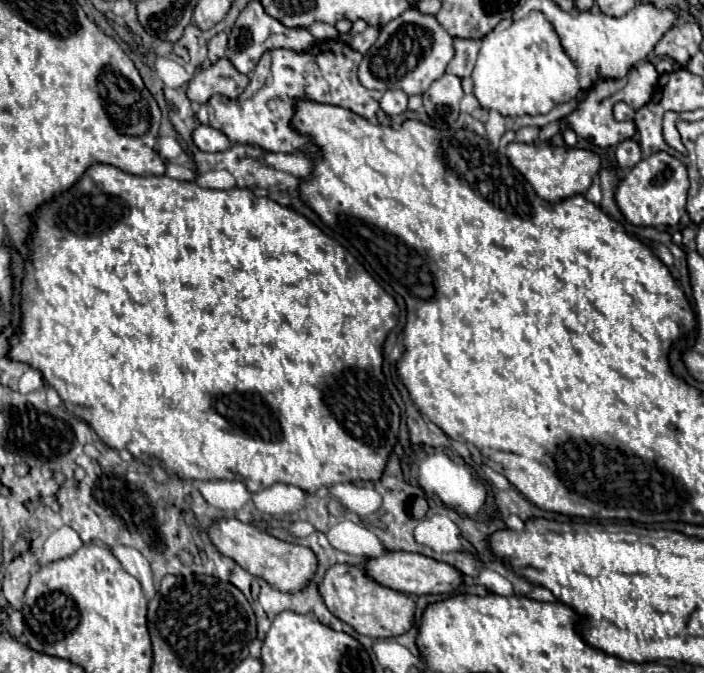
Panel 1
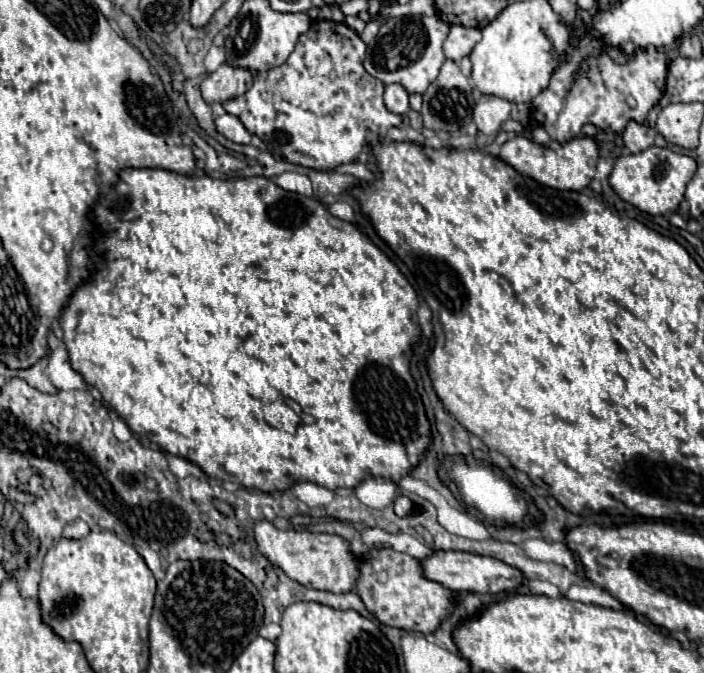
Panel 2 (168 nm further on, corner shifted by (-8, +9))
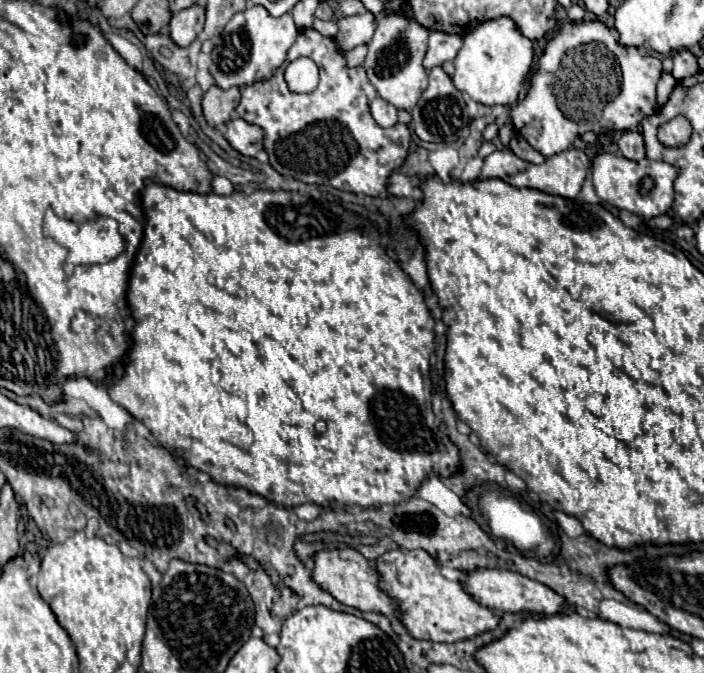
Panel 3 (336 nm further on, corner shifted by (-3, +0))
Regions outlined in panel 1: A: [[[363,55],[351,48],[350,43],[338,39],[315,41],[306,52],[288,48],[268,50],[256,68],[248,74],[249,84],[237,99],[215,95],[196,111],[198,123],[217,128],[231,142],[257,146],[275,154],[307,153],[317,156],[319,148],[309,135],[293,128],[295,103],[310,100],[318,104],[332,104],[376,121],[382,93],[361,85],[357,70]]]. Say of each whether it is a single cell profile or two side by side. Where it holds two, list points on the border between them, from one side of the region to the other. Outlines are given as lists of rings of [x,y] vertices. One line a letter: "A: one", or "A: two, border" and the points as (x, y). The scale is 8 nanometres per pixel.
A: one

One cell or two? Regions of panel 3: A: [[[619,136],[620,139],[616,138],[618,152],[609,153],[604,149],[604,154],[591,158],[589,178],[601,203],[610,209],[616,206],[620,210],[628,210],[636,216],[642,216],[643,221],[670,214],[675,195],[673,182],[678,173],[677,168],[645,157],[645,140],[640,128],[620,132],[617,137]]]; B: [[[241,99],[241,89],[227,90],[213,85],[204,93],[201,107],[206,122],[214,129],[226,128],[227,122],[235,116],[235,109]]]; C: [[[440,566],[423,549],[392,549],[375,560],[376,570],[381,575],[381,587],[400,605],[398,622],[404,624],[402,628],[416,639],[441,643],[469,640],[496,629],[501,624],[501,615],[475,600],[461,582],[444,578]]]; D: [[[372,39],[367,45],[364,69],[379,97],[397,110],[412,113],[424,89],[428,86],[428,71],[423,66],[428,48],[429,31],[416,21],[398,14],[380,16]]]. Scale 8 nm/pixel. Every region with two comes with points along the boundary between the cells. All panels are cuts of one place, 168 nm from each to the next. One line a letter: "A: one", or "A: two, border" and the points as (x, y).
A: two, border (617, 152), (629, 159), (638, 160), (644, 158)
B: one
C: one
D: one

